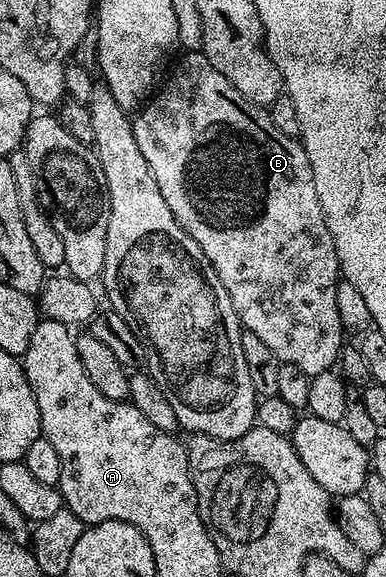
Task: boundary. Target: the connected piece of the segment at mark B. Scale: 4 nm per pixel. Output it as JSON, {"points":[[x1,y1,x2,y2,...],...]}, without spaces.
{"points":[[184,54,180,65,170,72,167,73,168,81,166,76,155,95,135,113,132,120,134,138,138,138,138,150,142,150,142,158,146,158,146,166,150,166,150,174,154,174,154,182,158,182,158,190,162,190,162,198,166,198,170,214,174,214,184,233,198,242,202,254,211,262,222,286,226,286,230,302,247,331,258,334,258,338,262,338,262,342,266,342,266,346,274,350,282,364,298,366,311,377,329,371,339,361,341,349,346,344,346,333,338,318,336,297,336,285,341,279,340,263,334,250,334,242,330,238,330,230,326,226,326,218,322,214,322,206,318,202,318,190,314,190,314,174,310,170,304,145,297,137,282,134,282,130,278,130,278,126,274,126,268,116,268,108,238,94,238,90,234,90,234,86,230,86,230,82,226,82,226,78,222,78,222,74,218,74,218,70,214,70,214,66,210,66,210,62,202,54]]}

